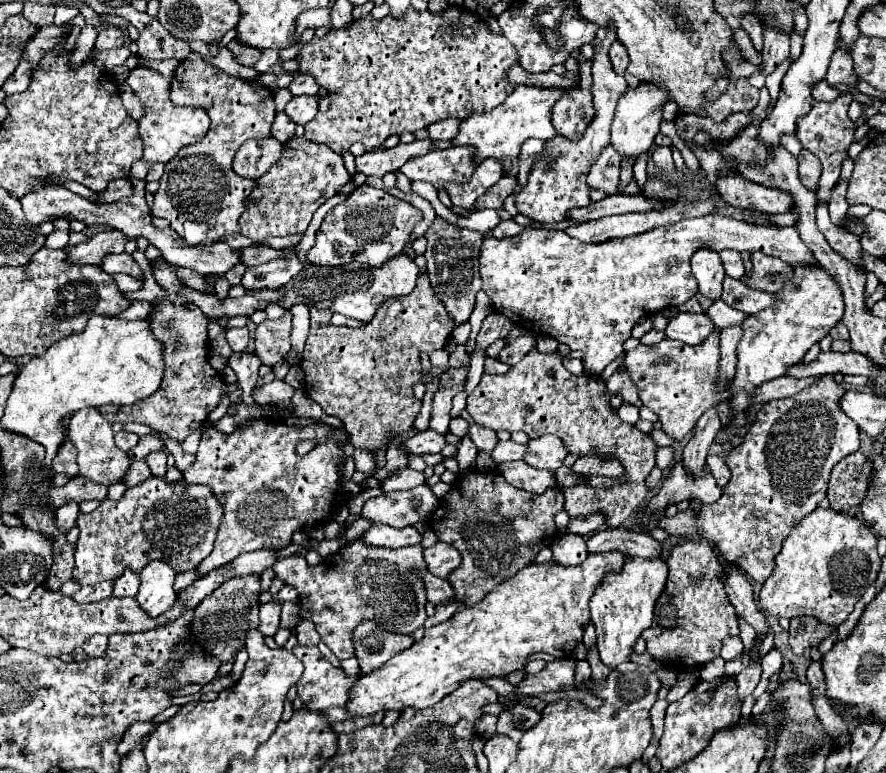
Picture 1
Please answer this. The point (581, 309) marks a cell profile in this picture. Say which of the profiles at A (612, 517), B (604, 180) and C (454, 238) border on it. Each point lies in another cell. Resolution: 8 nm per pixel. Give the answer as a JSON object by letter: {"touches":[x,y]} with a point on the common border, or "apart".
{"A":{"touches":[589,375]},"B":"apart","C":{"touches":[478,264]}}

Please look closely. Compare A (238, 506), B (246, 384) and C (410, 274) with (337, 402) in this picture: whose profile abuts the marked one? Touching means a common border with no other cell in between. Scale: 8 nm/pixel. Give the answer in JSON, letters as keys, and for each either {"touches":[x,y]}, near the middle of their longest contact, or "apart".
{"A":{"touches":[348,434]},"B":"apart","C":{"touches":[394,296]}}

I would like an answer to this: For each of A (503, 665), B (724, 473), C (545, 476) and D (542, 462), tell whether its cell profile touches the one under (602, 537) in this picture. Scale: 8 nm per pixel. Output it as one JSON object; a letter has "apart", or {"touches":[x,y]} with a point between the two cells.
{"A":{"touches":[610,550]},"B":"apart","C":"apart","D":"apart"}

